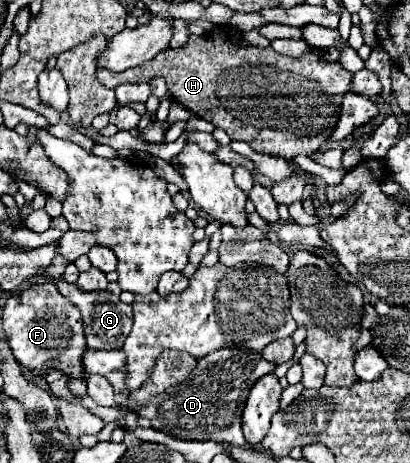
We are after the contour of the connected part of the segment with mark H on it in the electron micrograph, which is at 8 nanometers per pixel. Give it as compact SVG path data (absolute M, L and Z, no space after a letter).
M217 26L217 28L211 30L209 34L191 36L189 42L187 42L185 46L181 46L181 48L161 50L151 62L147 62L147 64L143 64L143 66L135 66L135 68L131 68L131 70L121 72L121 74L115 74L115 72L109 72L109 70L97 70L97 78L99 78L99 82L105 84L107 88L117 88L117 86L123 84L123 82L149 82L153 76L159 76L159 74L161 74L161 76L165 76L167 86L169 86L169 90L173 92L173 98L175 98L181 106L189 108L195 116L213 122L217 128L223 128L233 140L243 140L243 142L247 142L247 144L249 144L255 152L259 152L259 154L273 154L273 156L293 158L293 156L297 156L297 154L311 154L311 152L321 150L321 148L329 142L331 130L335 130L335 122L339 120L339 106L341 106L343 94L347 94L347 92L351 90L351 72L347 72L339 62L327 62L327 58L323 58L323 50L319 50L319 48L313 48L311 52L307 52L307 54L303 54L303 56L299 56L299 58L291 58L291 56L283 56L283 54L275 52L271 46L267 46L267 48L257 48L257 46L251 46L249 42L245 42L245 46L241 46L241 44L231 42L229 38L243 38L243 34L241 34L237 28L233 28L233 26Z

